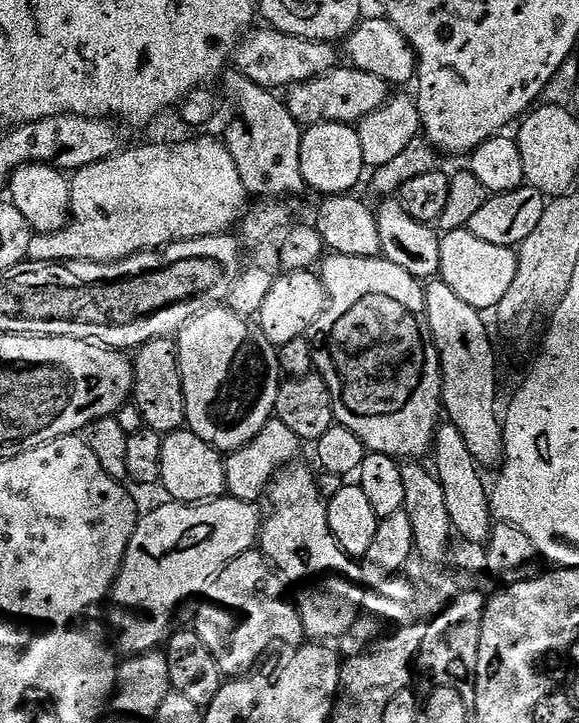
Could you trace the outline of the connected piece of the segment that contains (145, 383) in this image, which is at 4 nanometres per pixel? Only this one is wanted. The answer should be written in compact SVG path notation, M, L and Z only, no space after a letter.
M163 336L140 345L134 356L134 403L142 414L146 428L167 434L179 432L185 427L186 398L175 339Z

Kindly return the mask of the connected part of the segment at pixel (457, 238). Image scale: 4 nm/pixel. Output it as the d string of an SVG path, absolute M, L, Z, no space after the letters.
M467 227L456 229L453 232L445 232L440 237L440 275L439 279L446 282L446 286L450 286L450 290L454 290L454 294L458 294L458 298L462 298L462 302L466 302L469 306L477 308L481 314L494 310L502 302L502 298L506 298L506 294L510 291L510 285L514 283L514 274L518 274L518 258L516 257L516 248L507 248L506 246L494 246L491 242L482 242L482 238L474 238L474 234L468 231Z

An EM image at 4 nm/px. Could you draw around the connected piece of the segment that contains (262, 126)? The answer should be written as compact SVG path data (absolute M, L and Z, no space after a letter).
M239 70L223 73L222 85L228 91L236 107L232 125L222 133L222 139L238 166L242 186L246 186L249 197L284 200L288 196L300 196L306 192L302 178L302 126L290 114L287 103L280 100L275 91L259 88Z

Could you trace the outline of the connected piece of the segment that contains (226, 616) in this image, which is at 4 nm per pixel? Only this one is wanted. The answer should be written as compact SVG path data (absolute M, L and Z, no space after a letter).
M259 550L231 560L208 585L205 604L196 612L194 630L198 638L206 642L206 650L214 654L214 662L218 662L218 670L223 676L239 678L251 673L260 655L271 644L300 646L305 643L300 611L289 593L288 596L284 593L284 588L285 581Z

